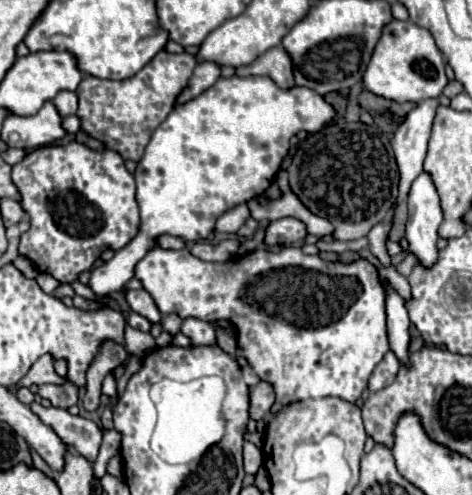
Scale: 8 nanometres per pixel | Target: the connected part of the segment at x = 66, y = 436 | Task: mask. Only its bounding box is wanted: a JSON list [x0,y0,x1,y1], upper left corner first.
[30,402,102,464]

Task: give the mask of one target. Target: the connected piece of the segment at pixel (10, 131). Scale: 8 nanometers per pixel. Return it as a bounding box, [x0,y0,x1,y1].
[2,102,66,150]

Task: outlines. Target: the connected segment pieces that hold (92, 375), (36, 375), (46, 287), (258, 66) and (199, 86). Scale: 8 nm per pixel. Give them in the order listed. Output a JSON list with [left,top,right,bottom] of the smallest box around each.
[[84,342,128,410],[18,354,64,386],[36,272,60,294],[236,46,294,90],[176,62,220,104]]

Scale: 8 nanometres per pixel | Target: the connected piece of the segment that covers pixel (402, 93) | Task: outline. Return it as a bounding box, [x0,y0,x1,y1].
[362,20,448,102]

